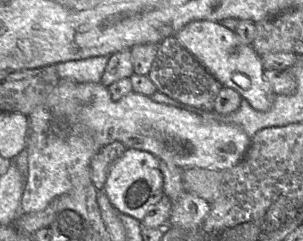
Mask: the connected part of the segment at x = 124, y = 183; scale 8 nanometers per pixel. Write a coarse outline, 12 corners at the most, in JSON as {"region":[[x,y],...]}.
{"region":[[126,149],[103,191],[139,222],[164,194],[159,159]]}

